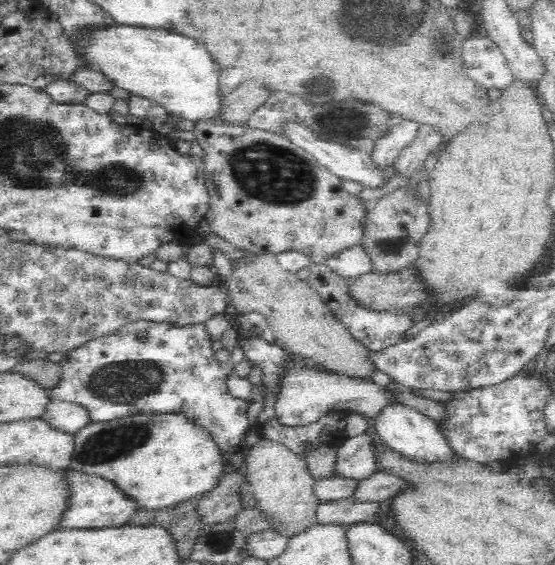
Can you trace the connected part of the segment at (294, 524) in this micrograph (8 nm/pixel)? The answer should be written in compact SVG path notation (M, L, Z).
M260 436L260 441L250 449L245 457L244 472L248 485L257 502L257 509L273 521L273 529L280 535L291 538L299 532L306 531L312 524L320 500L314 495L316 481L310 474L310 465L306 457L290 451L281 441L268 440Z

